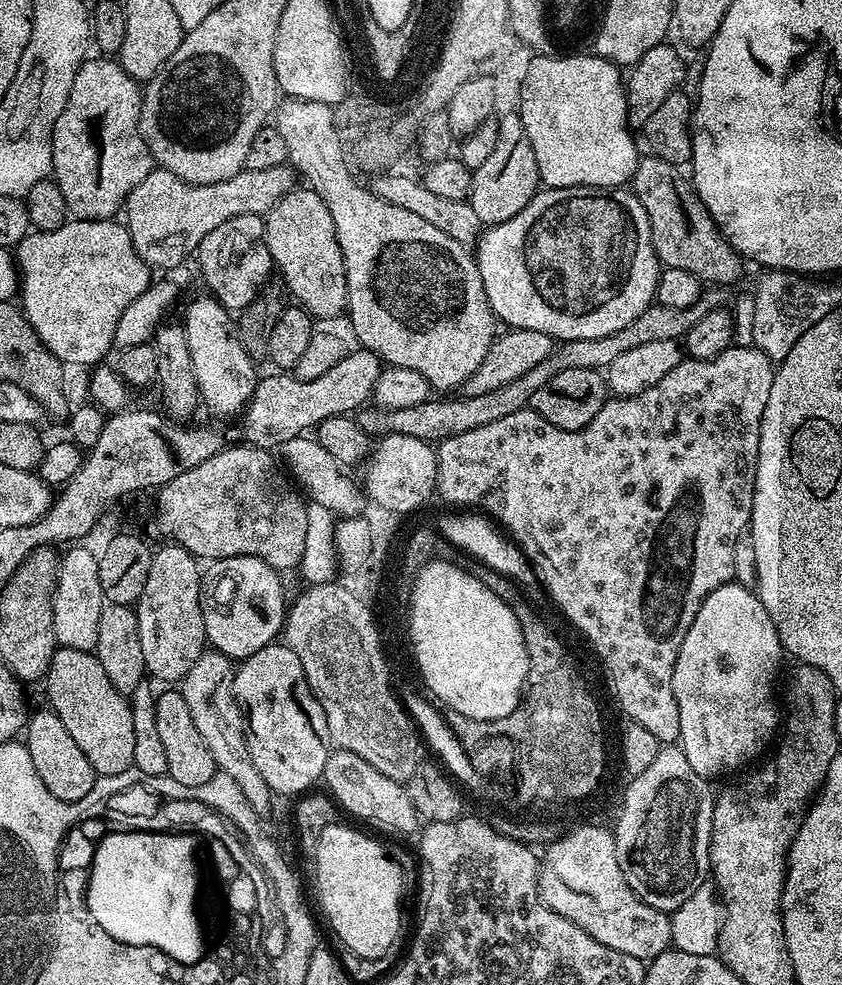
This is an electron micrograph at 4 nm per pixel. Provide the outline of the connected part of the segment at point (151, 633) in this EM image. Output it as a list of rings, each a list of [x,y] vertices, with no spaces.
[[[168,542],[165,548],[157,547],[153,551],[149,578],[146,580],[140,599],[134,604],[138,618],[138,634],[142,638],[142,658],[149,677],[157,676],[160,680],[180,682],[194,662],[198,661],[199,656],[206,651],[206,637],[200,609],[201,575],[202,568],[197,558],[183,545]]]

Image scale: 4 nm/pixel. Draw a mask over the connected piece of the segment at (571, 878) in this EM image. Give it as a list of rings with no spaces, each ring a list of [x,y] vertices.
[[[583,828],[575,835],[561,835],[545,850],[540,860],[540,897],[544,905],[562,918],[568,918],[602,946],[630,954],[645,962],[669,951],[672,942],[672,918],[654,906],[642,902],[626,882],[616,857],[616,837],[595,828]]]

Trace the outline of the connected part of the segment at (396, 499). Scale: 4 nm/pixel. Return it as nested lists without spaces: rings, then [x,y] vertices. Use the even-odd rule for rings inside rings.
[[[390,434],[381,436],[375,441],[374,447],[368,453],[368,459],[363,465],[364,480],[362,487],[371,503],[386,510],[401,514],[420,508],[436,492],[436,448],[427,440],[410,438],[406,434]]]

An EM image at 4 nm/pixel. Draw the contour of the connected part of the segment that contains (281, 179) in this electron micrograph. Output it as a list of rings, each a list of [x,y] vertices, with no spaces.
[[[156,166],[148,171],[142,182],[138,182],[138,186],[134,186],[128,199],[124,201],[122,220],[128,229],[134,250],[146,261],[149,269],[176,268],[191,252],[193,255],[199,249],[202,238],[206,238],[210,230],[222,226],[222,222],[230,222],[230,218],[238,218],[238,214],[267,214],[287,192],[292,191],[292,176],[294,177],[294,172],[291,167],[281,166],[270,170],[245,170],[234,174],[234,178],[226,178],[226,182],[191,184],[178,178],[178,174]]]

